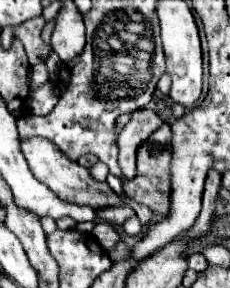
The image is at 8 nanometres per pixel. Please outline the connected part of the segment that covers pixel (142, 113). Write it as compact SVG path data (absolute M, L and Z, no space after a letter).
M138 109L132 113L130 123L124 127L124 131L118 137L118 165L122 169L124 179L132 179L136 175L136 147L148 139L156 127L160 127L160 117L152 109Z

